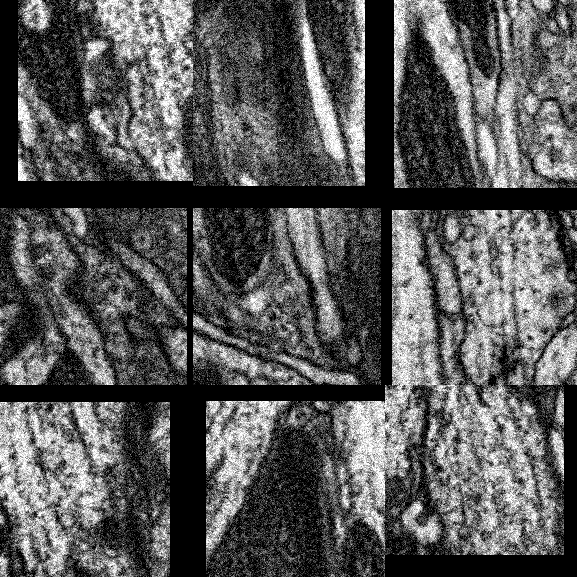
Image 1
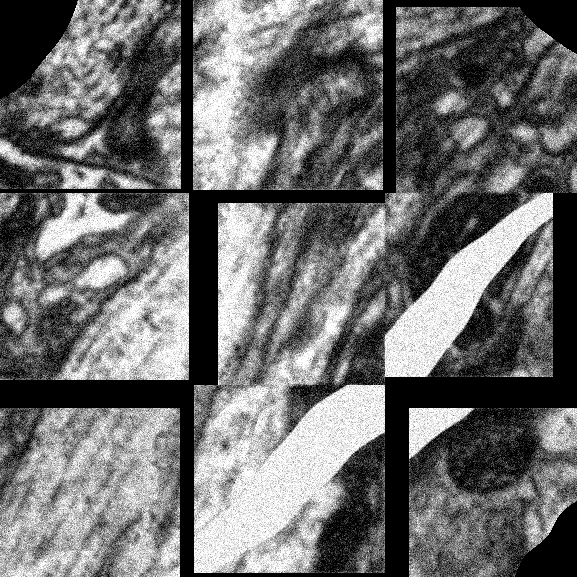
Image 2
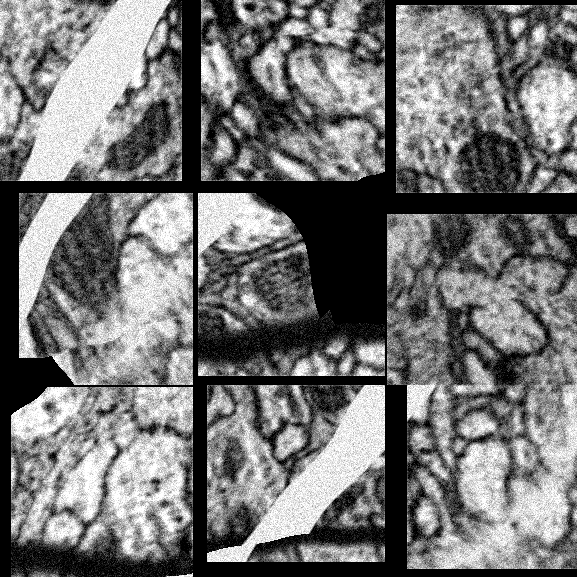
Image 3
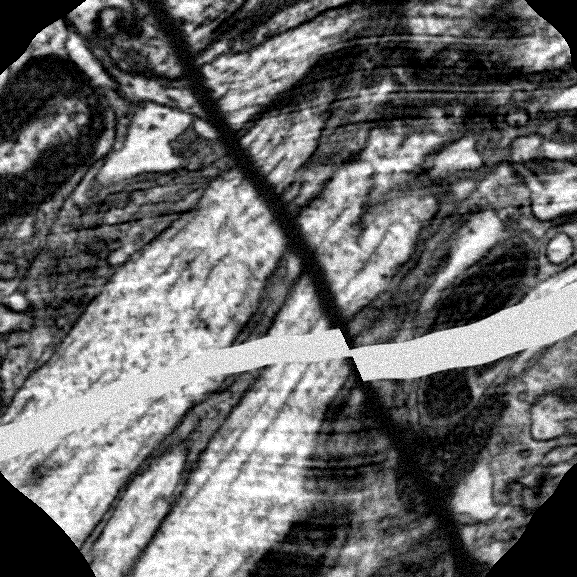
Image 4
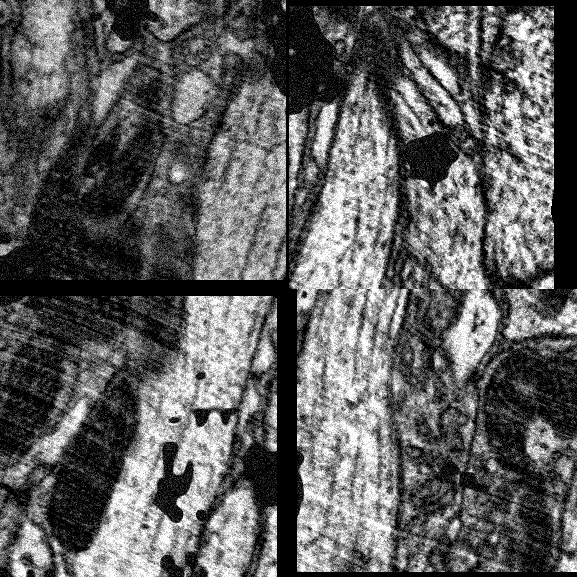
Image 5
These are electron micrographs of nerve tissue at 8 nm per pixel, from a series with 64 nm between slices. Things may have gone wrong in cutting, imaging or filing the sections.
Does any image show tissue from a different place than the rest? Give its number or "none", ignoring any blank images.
3

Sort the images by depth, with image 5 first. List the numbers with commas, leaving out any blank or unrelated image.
5, 4, 2, 1

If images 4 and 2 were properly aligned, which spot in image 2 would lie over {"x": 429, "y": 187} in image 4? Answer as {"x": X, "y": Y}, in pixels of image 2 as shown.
{"x": 433, "y": 131}

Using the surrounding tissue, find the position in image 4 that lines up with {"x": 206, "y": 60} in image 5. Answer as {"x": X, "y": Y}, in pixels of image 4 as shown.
{"x": 495, "y": 202}

